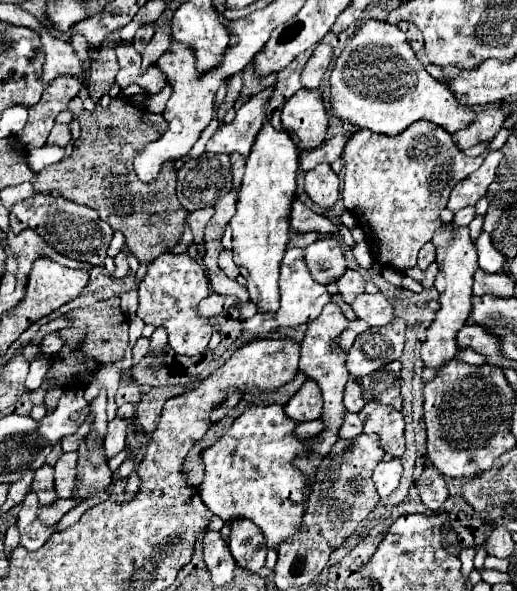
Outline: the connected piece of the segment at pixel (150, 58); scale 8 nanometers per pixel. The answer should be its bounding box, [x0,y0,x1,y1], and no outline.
[142,24,170,72]

